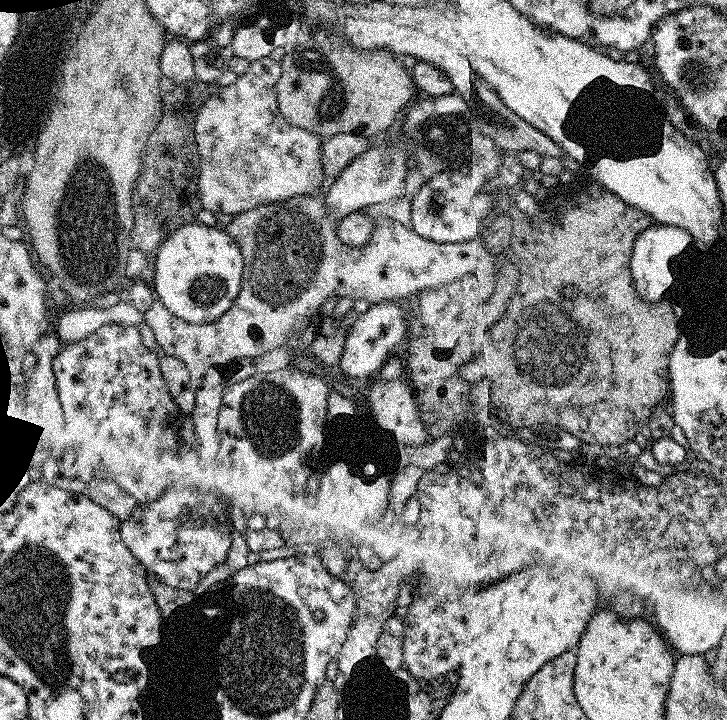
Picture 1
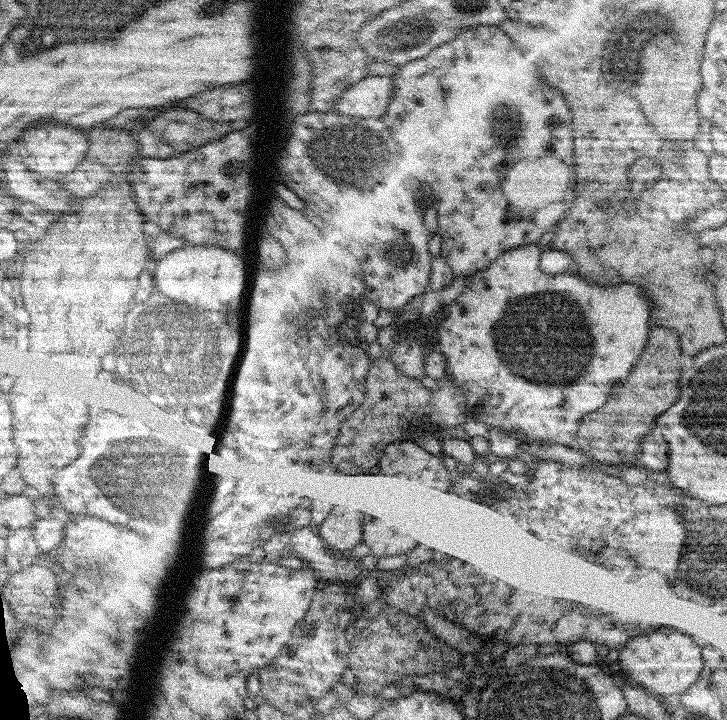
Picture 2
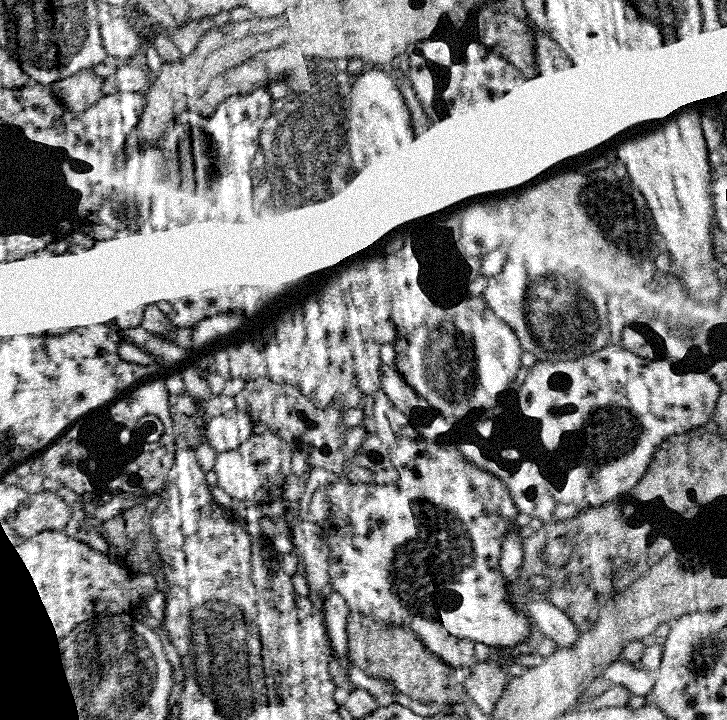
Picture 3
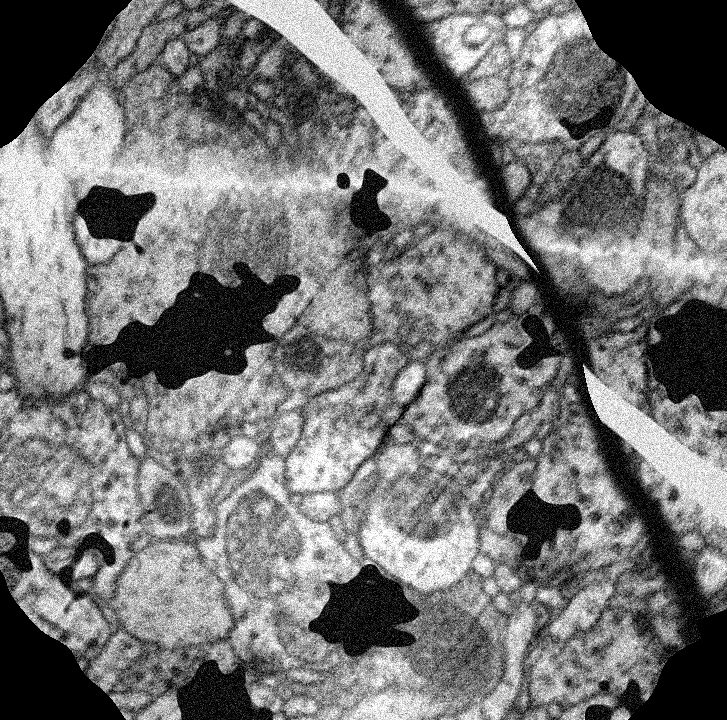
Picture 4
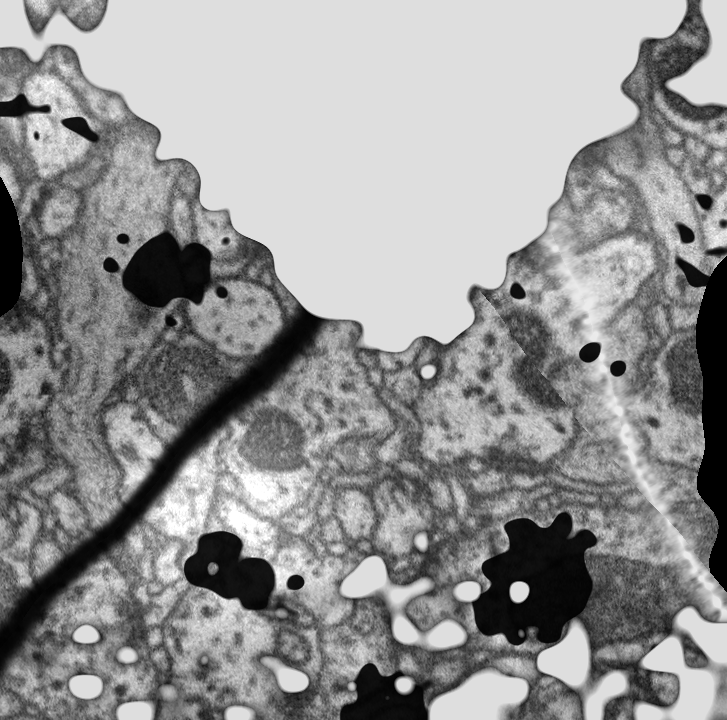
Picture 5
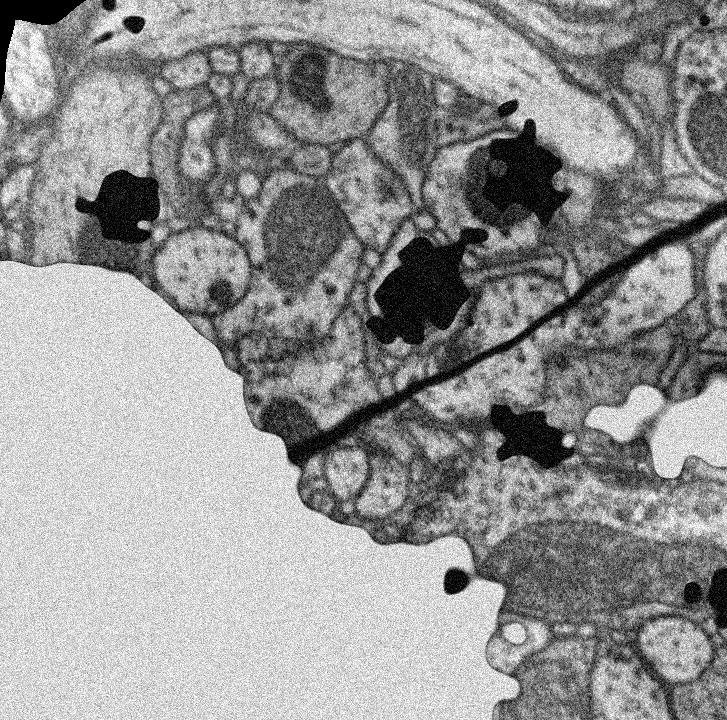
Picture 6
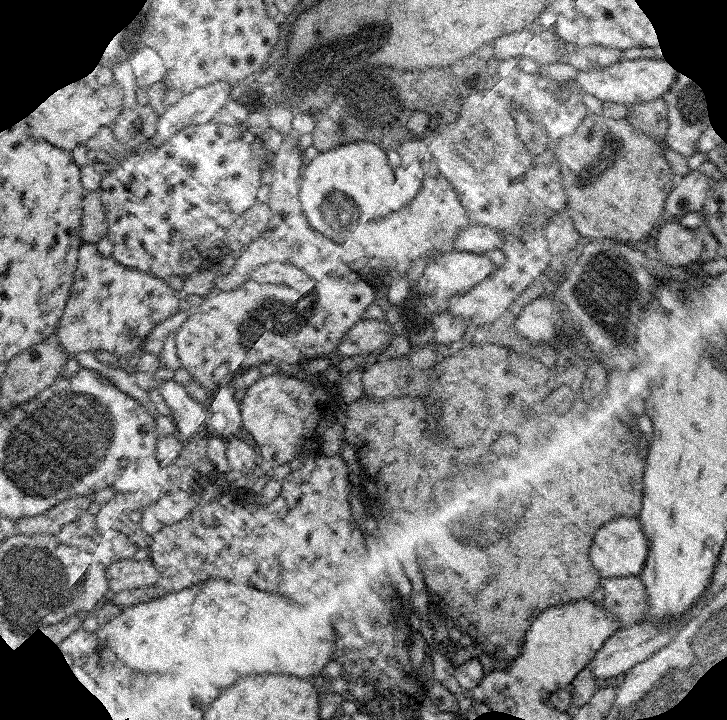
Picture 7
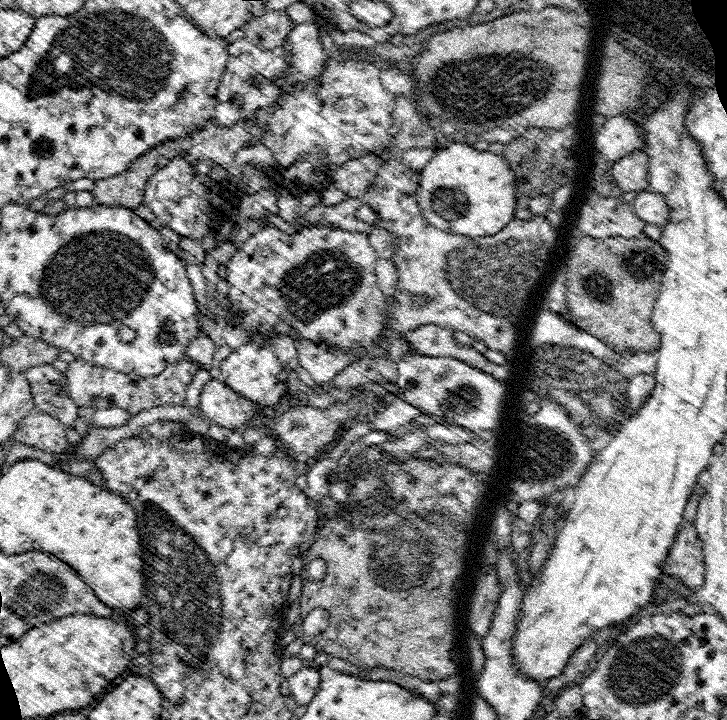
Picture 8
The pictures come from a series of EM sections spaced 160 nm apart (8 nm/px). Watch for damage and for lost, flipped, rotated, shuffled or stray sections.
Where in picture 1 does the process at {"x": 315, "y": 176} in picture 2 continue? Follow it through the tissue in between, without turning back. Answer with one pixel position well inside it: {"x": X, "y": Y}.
{"x": 357, "y": 230}

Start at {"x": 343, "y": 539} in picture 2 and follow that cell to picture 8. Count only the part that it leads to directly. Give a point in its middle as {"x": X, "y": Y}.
{"x": 253, "y": 372}

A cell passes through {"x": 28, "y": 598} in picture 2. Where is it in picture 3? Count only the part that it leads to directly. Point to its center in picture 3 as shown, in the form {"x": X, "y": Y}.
{"x": 81, "y": 92}

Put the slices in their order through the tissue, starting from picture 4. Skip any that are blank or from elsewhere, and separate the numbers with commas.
4, 7, 1, 8, 6, 5, 3, 2

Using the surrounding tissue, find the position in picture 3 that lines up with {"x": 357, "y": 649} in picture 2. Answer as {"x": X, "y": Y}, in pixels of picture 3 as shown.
{"x": 123, "y": 504}

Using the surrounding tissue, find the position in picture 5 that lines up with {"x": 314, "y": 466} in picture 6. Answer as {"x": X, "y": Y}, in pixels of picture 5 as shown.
{"x": 319, "y": 495}

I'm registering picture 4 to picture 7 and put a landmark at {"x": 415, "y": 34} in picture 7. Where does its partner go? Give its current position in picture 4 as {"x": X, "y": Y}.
{"x": 409, "y": 709}

